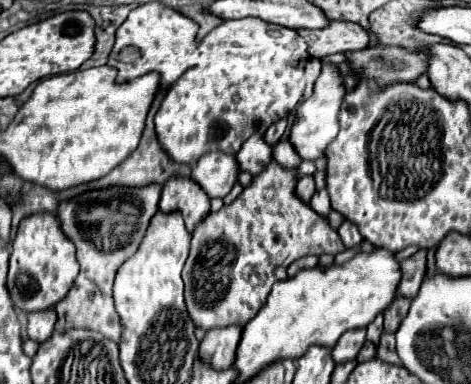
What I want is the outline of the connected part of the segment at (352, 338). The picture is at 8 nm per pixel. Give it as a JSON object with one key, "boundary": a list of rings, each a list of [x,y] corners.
{"boundary":[[[349,330],[345,334],[341,334],[341,338],[337,340],[335,348],[331,350],[331,356],[333,356],[333,362],[335,364],[343,364],[347,360],[355,360],[361,346],[365,342],[365,330]]]}

